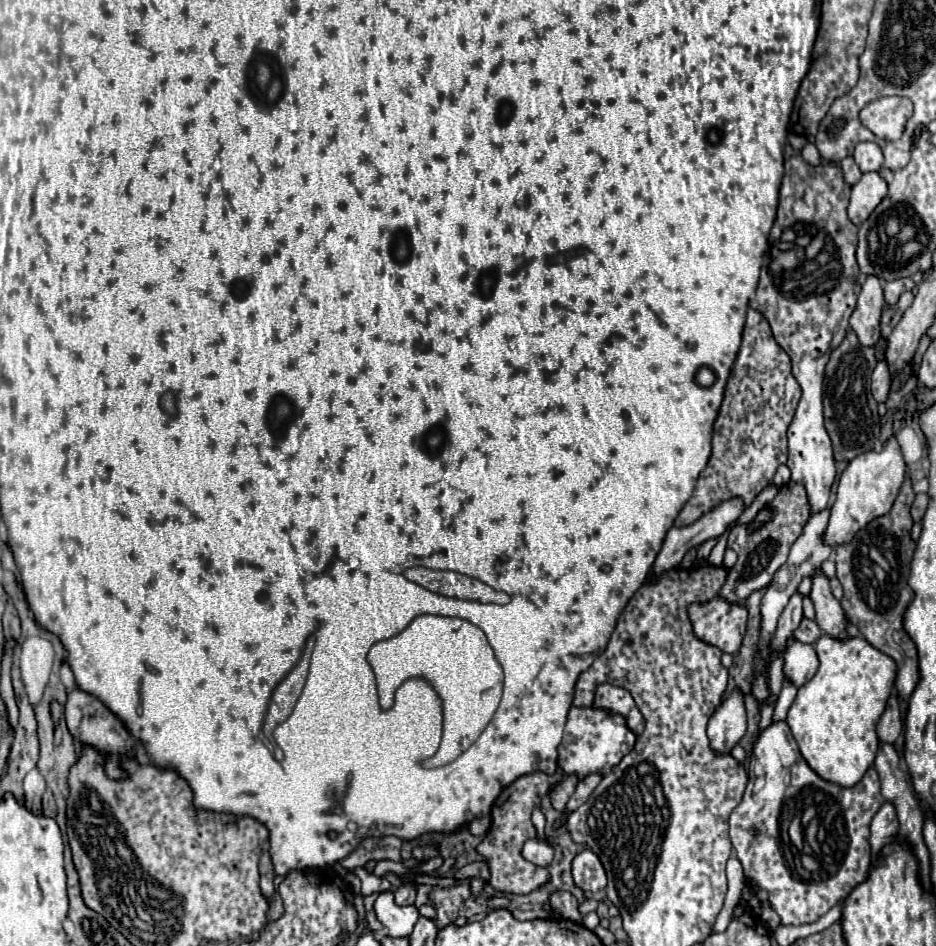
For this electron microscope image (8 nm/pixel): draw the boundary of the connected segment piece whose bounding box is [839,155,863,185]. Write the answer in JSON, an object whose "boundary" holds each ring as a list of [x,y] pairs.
{"boundary":[[[849,155],[849,157],[845,157],[841,163],[841,169],[843,169],[843,175],[845,175],[845,181],[849,183],[849,185],[855,185],[855,181],[859,181],[859,177],[863,175],[861,173],[861,169],[857,167],[857,163],[855,163],[855,159]]]}

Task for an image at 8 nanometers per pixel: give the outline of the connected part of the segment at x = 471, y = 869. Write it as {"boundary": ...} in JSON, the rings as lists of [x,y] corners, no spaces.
{"boundary":[[[475,861],[475,863],[469,863],[457,871],[451,873],[453,877],[457,879],[467,879],[467,877],[483,877],[485,881],[489,879],[489,865],[487,861]]]}

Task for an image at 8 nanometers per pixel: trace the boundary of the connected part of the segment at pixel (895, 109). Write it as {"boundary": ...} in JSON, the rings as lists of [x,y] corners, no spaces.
{"boundary":[[[879,97],[863,107],[859,119],[879,139],[897,141],[901,139],[911,115],[913,103],[907,97]]]}

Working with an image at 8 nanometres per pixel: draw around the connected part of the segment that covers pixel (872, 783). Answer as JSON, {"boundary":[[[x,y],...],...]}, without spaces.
{"boundary":[[[783,721],[773,723],[757,737],[753,757],[763,765],[767,783],[753,797],[743,799],[729,817],[729,835],[735,855],[743,865],[749,885],[767,891],[769,903],[781,917],[783,925],[813,923],[829,909],[833,909],[839,901],[843,901],[855,885],[867,879],[871,865],[869,825],[885,801],[879,791],[879,775],[875,767],[869,767],[863,779],[849,789],[823,781],[805,765],[791,737],[791,731]]]}

